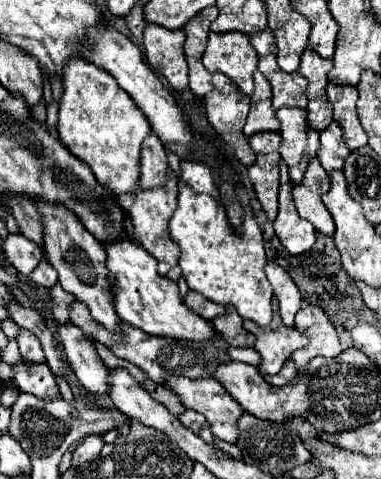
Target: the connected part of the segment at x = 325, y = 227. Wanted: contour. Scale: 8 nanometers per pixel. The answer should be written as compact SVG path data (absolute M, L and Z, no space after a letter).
M310 158L304 178L300 184L292 186L292 196L296 208L304 220L308 220L316 232L332 234L332 216L322 204L322 194L328 192L328 172L320 166L316 158Z

